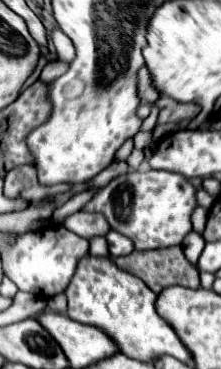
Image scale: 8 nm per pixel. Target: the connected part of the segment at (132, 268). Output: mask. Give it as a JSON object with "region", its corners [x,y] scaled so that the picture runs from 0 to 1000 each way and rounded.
{"region":[[[819,664],[701,680],[602,680],[566,696],[520,696],[520,718],[647,756],[692,794],[729,794],[729,783],[765,772],[900,778],[900,734],[828,696]]]}

